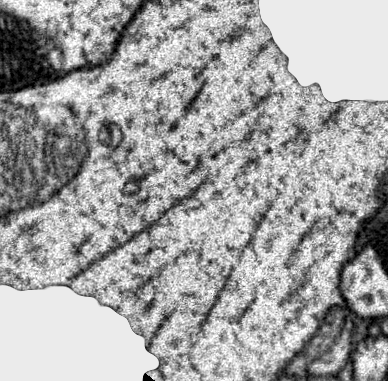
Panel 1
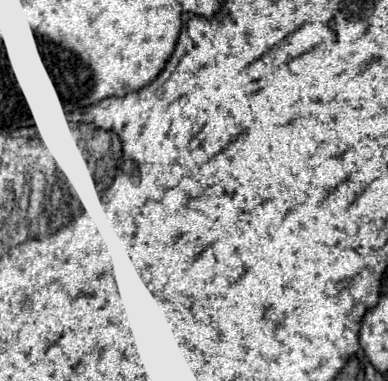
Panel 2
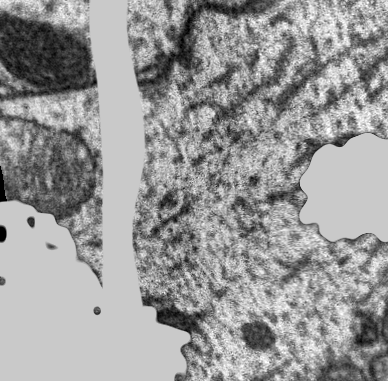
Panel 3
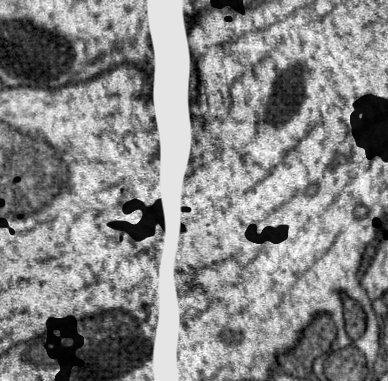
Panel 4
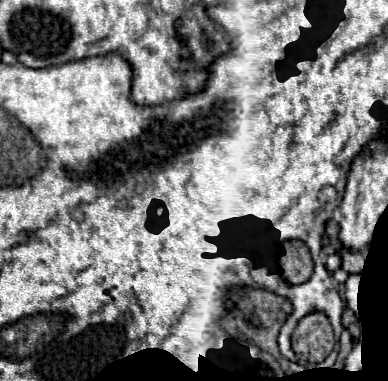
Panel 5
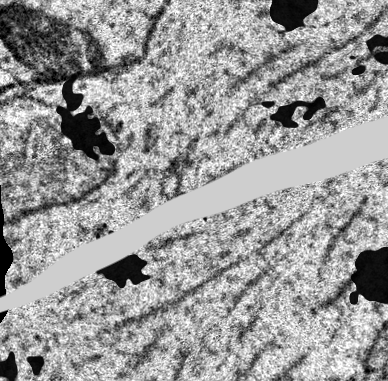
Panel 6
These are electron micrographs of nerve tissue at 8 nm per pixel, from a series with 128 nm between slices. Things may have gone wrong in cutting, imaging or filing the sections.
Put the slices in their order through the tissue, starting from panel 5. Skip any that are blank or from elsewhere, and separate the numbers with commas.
5, 4, 3, 6, 1, 2

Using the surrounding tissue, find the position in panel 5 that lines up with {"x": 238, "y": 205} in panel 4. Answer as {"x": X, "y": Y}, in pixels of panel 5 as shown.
{"x": 204, "y": 194}

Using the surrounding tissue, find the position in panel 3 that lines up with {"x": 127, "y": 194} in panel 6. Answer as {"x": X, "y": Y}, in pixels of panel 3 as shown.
{"x": 145, "y": 203}

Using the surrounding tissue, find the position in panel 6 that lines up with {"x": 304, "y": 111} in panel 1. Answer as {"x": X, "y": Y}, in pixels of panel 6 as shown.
{"x": 340, "y": 106}

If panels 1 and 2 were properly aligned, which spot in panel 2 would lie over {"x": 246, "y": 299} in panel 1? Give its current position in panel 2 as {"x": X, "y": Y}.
{"x": 265, "y": 334}

